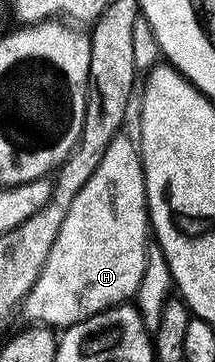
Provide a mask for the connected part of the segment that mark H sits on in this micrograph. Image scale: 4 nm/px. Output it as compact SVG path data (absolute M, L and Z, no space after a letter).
M122 133L114 137L109 146L111 154L103 157L99 169L91 173L91 181L87 181L87 185L79 189L75 201L71 201L71 209L60 225L47 261L22 303L21 315L27 319L26 322L57 329L57 319L61 319L61 329L64 329L136 296L139 277L143 277L145 268L145 248L151 239L151 224L149 208L145 206L145 174L141 152L138 144L134 140L132 143L127 135Z

